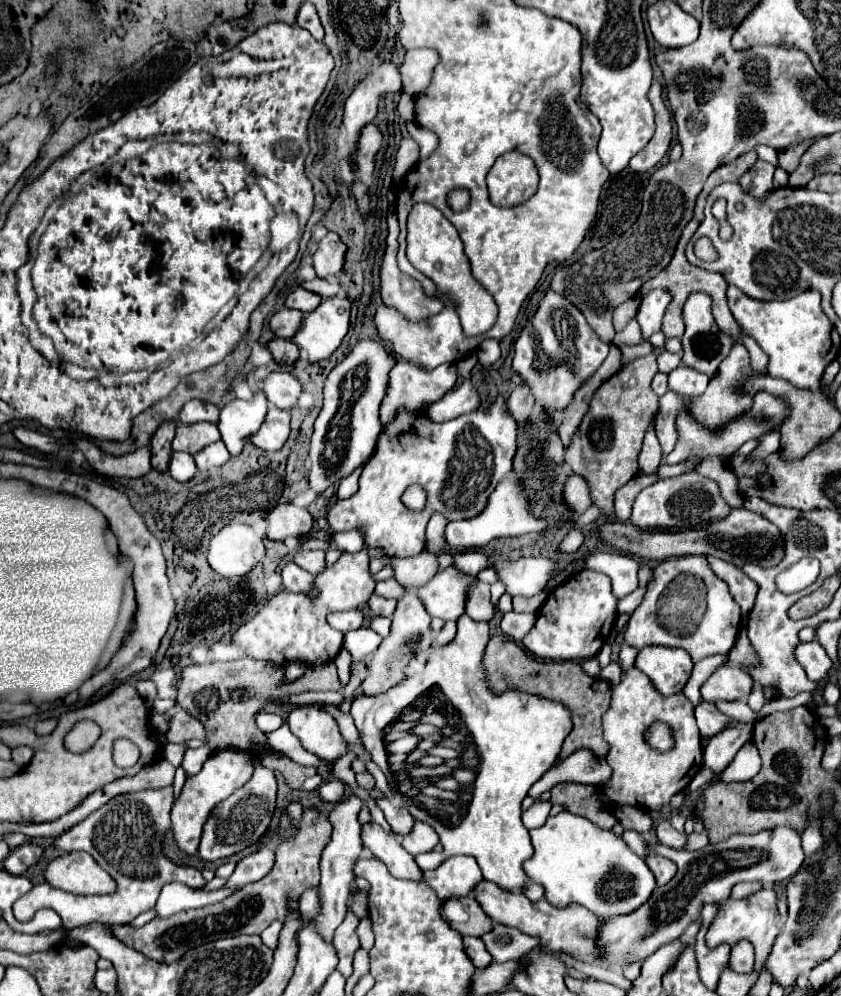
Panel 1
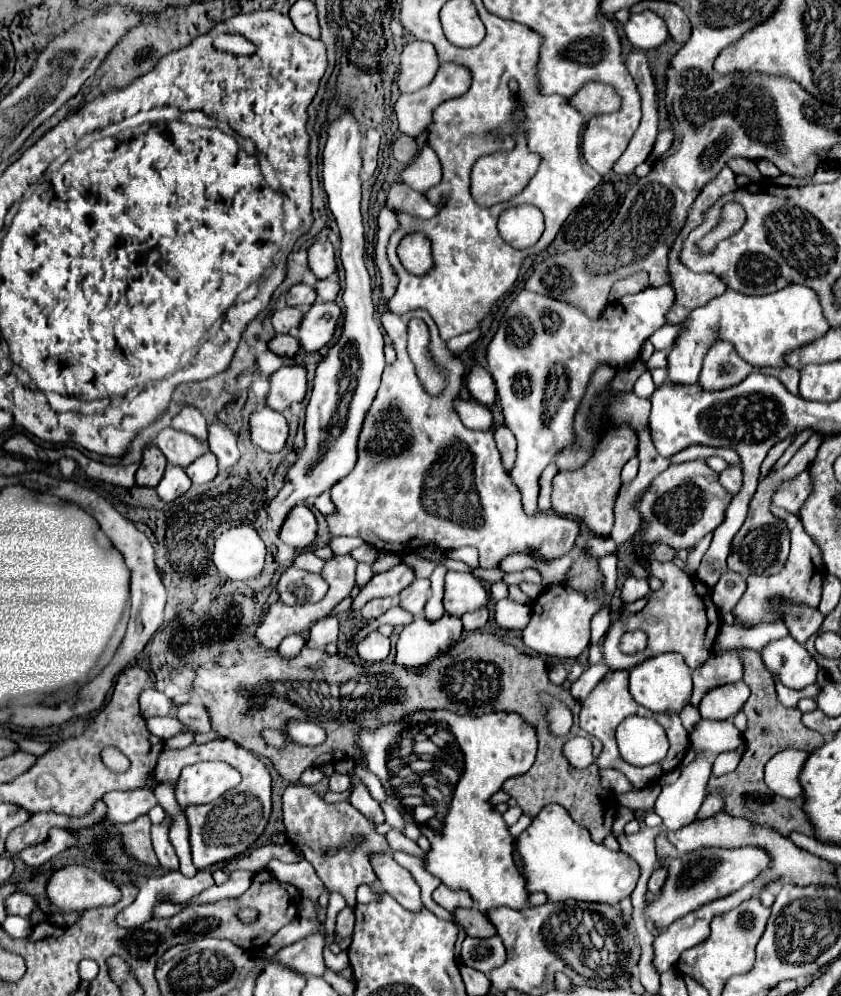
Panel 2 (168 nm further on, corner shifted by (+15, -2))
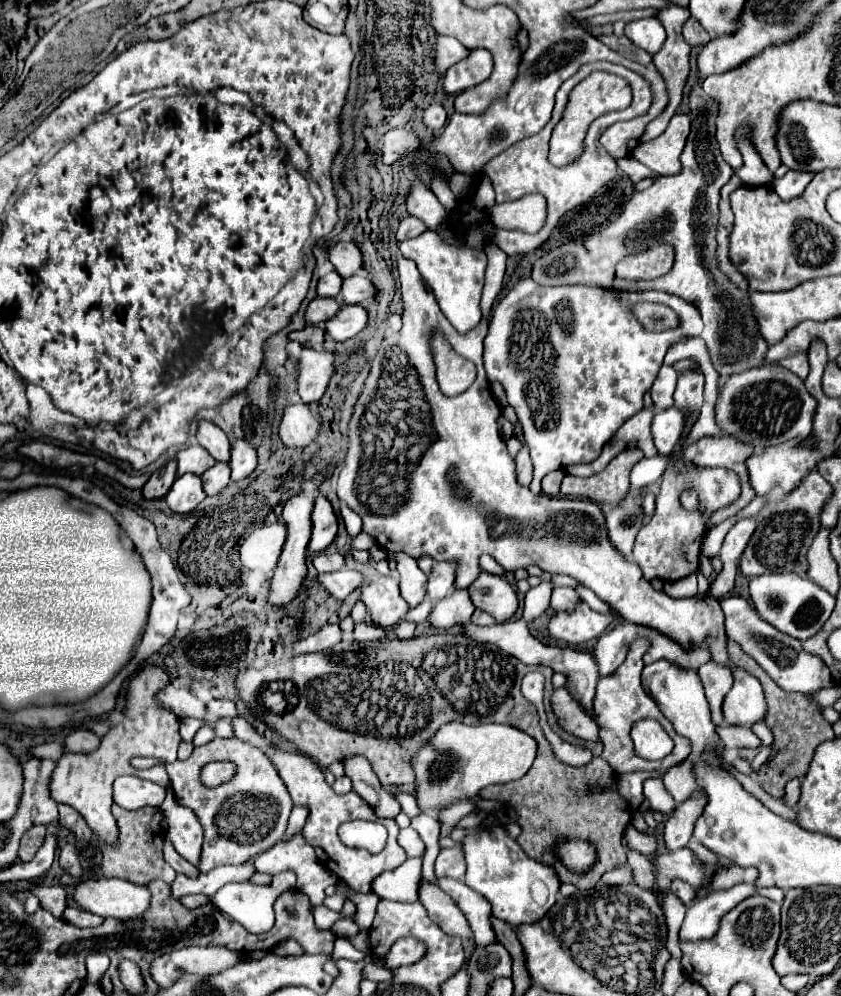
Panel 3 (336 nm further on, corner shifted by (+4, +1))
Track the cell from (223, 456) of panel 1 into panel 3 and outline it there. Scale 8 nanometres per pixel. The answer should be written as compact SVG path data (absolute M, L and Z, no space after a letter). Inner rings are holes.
M215 464L211 470L207 470L203 476L203 488L205 488L205 494L207 496L215 496L219 492L223 492L227 488L227 484L231 482L229 480L229 468L227 464Z

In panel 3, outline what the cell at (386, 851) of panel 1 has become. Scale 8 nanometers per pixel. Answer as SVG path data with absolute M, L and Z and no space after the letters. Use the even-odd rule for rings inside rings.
M423 882L419 890L419 900L427 908L429 918L435 920L435 924L439 924L443 932L451 936L459 936L461 940L467 940L473 936L469 922L463 916L463 912L459 912L459 906L455 904L455 900L451 900L451 896L447 896L447 892L443 892L437 884Z

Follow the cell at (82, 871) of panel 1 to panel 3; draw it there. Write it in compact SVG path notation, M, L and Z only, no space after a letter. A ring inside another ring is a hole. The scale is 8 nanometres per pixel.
M121 878L85 880L75 888L75 900L83 910L117 920L133 920L149 908L151 892Z

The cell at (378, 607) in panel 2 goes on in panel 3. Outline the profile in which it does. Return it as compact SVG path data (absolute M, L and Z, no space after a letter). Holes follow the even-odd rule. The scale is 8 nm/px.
M379 576L371 584L363 586L361 600L367 606L373 624L383 628L397 626L409 612L409 604L399 594L397 576Z

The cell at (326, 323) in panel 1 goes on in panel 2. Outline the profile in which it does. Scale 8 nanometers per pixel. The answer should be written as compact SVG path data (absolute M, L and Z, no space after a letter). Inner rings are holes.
M312 303L298 329L298 343L306 353L322 349L330 343L336 327L336 317L330 311L330 303Z

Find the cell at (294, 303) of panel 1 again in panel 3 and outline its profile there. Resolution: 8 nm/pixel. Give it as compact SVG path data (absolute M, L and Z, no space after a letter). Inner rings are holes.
M331 272L319 280L317 294L319 296L337 296L341 292L341 284L343 284L343 278L337 272Z

